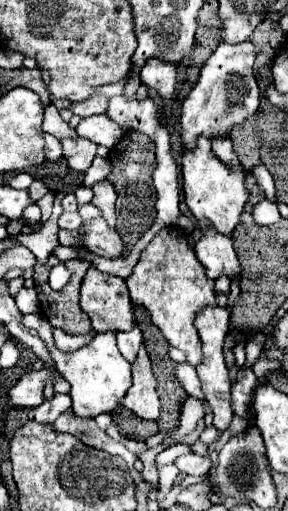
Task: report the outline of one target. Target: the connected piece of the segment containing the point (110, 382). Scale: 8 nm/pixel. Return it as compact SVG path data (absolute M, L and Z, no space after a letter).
M115 330L109 332L97 332L95 338L85 344L83 348L67 354L55 354L53 360L57 364L57 370L65 376L65 380L71 384L71 408L81 418L95 418L101 412L113 412L113 408L119 404L119 400L125 396L125 392L131 386L131 364L121 356L117 348Z

